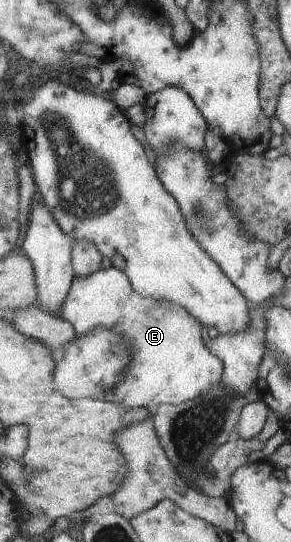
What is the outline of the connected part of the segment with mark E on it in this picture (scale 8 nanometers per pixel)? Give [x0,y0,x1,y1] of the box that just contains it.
[57,268,222,408]

